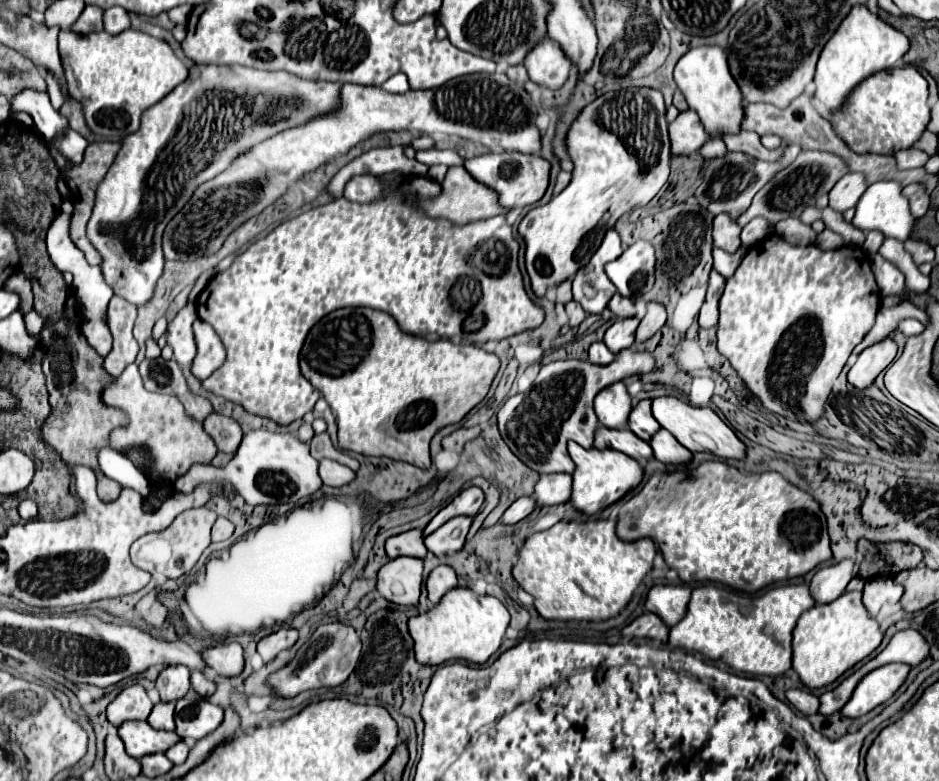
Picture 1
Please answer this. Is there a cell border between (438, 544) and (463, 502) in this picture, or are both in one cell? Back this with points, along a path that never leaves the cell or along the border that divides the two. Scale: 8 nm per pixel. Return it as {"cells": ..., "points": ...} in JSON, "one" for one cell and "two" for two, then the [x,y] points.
{"cells":"two","points":[[423,536],[430,535],[430,533],[439,529],[446,521],[454,517],[465,515],[473,518]]}

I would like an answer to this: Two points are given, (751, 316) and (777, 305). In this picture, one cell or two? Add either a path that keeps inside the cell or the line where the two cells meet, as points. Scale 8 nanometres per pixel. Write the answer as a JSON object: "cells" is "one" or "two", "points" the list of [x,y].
{"cells":"one","points":[[751,315],[772,294]]}

